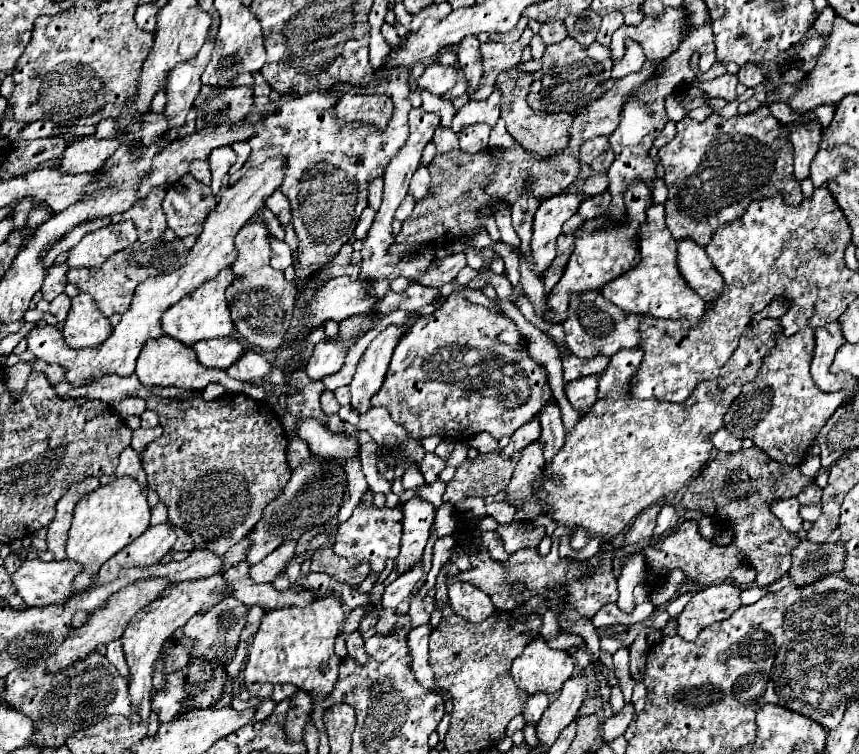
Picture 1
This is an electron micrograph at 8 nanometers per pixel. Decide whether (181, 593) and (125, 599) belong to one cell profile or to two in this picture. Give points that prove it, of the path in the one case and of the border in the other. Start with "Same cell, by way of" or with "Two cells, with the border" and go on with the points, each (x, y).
Two cells, with the border (121, 639), (133, 617), (142, 608), (156, 600), (158, 596), (163, 595), (167, 591), (167, 587), (171, 585)

